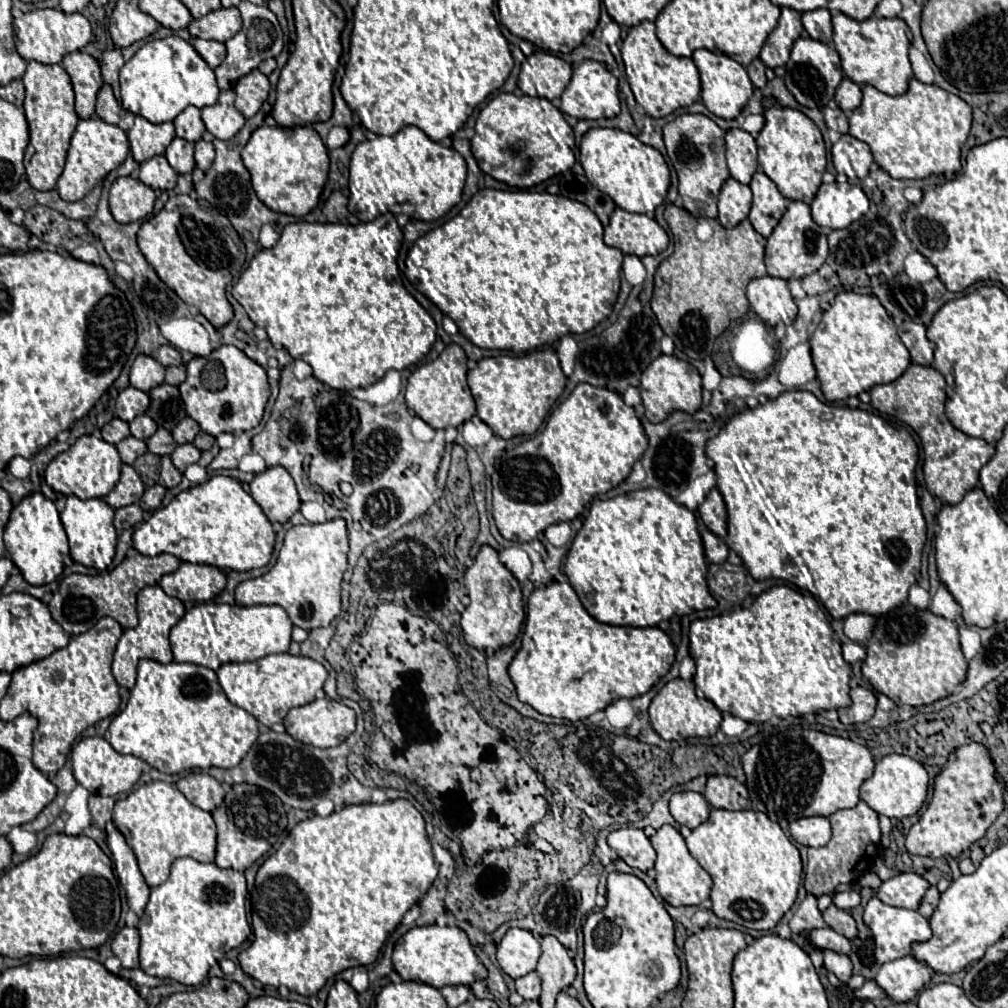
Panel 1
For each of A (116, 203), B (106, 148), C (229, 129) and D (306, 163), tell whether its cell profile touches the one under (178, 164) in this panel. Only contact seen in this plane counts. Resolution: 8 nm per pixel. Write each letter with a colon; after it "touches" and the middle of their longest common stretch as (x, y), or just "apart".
A: apart
B: apart
C: apart
D: apart

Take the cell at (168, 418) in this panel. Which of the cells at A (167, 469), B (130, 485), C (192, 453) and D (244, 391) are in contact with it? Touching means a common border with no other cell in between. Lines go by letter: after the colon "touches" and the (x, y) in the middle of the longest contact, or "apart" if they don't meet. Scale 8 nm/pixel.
A: apart
B: apart
C: apart
D: touches (182, 400)

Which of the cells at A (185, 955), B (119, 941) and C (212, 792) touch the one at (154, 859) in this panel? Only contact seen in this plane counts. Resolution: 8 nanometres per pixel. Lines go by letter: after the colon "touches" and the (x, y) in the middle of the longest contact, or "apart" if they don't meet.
A: touches (175, 860)
B: apart
C: touches (189, 800)

